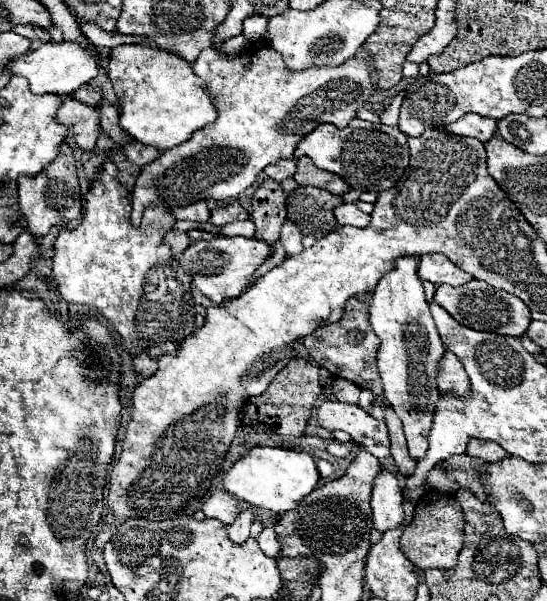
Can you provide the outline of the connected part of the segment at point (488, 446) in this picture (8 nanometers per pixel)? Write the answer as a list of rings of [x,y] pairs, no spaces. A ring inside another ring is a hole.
[[[471,438],[471,442],[467,444],[465,454],[481,458],[485,462],[499,462],[499,460],[503,460],[507,456],[507,452],[499,444],[489,442],[489,440],[477,440],[477,438]]]

